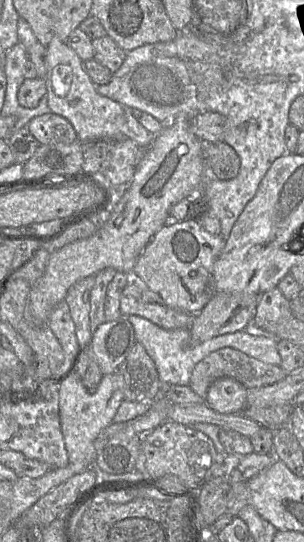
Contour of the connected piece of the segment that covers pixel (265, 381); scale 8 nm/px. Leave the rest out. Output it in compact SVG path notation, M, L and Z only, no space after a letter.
M223 348L196 364L189 386L206 400L208 388L220 378L234 379L251 389L277 383L286 376L280 366L266 364L235 349Z

